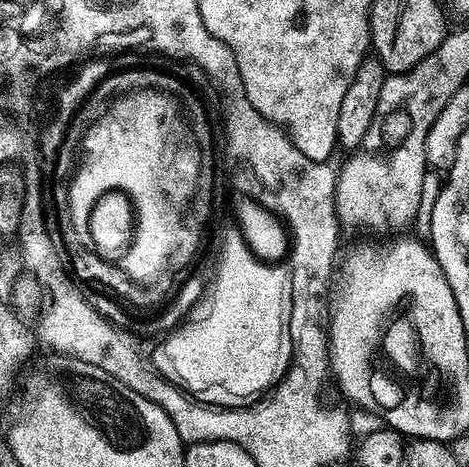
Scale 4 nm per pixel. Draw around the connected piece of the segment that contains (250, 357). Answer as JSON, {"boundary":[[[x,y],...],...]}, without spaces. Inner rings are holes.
{"boundary":[[[238,226],[238,228],[240,237],[230,238],[230,246],[226,246],[225,261],[216,269],[214,284],[212,285],[211,283],[205,289],[205,297],[195,305],[190,315],[174,330],[169,331],[163,337],[166,339],[154,351],[149,351],[148,354],[148,361],[154,367],[155,377],[159,378],[159,380],[164,380],[165,383],[172,387],[175,393],[179,393],[180,396],[187,396],[188,400],[192,401],[192,404],[200,405],[203,409],[222,409],[224,412],[238,408],[250,408],[266,397],[276,395],[277,390],[284,385],[286,377],[290,376],[290,372],[294,368],[295,358],[297,358],[296,344],[293,342],[292,337],[293,324],[288,322],[288,316],[293,316],[293,312],[290,310],[290,292],[292,292],[290,290],[290,282],[292,282],[292,274],[295,274],[295,256],[288,256],[286,258],[286,260],[292,260],[292,262],[270,262],[270,258],[258,254],[252,248],[250,240],[246,238],[244,226]]]}

